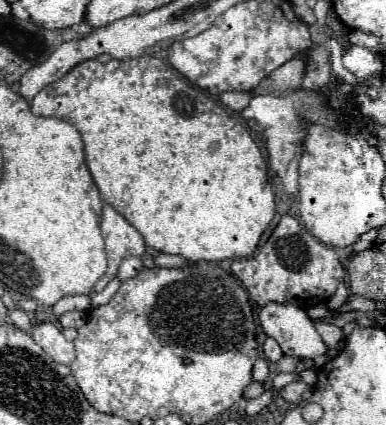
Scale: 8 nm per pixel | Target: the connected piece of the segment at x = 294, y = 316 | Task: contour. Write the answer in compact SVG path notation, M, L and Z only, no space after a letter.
M268 303L260 309L258 321L264 333L280 345L284 355L310 357L318 368L328 362L326 347L304 309L290 303Z

